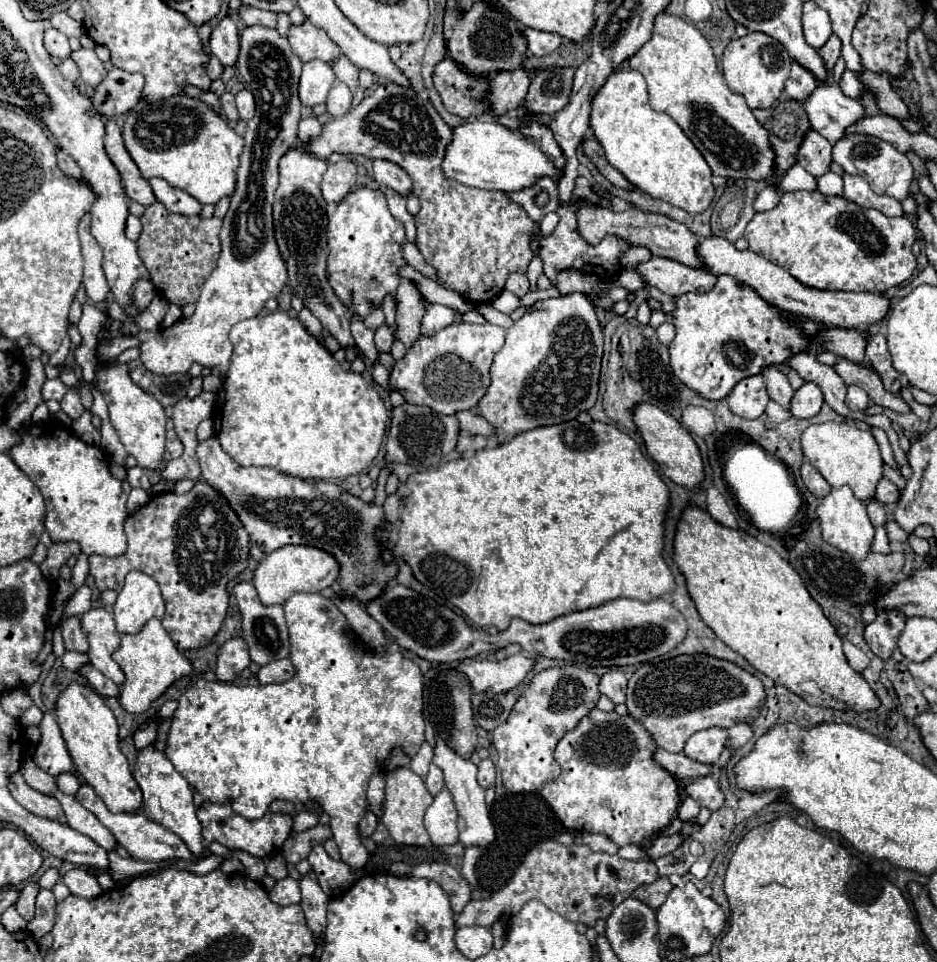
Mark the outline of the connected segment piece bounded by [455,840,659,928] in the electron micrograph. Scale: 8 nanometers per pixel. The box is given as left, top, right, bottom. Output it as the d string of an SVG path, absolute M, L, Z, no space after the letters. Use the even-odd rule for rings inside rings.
M557 840L535 844L527 858L519 864L509 884L487 900L471 900L461 914L455 916L457 926L491 926L501 916L515 916L523 904L531 900L543 902L547 908L563 914L571 922L595 926L597 920L607 920L619 902L631 898L633 890L651 884L659 878L653 860L623 860L605 852L591 852L587 846L565 846Z

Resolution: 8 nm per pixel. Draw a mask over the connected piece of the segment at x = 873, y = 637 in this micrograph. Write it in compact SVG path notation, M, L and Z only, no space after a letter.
M899 610L877 614L875 622L865 628L865 642L871 652L883 660L891 658L891 652L897 644L897 638L905 626L905 616Z

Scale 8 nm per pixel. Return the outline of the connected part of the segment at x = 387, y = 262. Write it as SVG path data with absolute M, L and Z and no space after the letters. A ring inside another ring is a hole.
M365 186L355 188L337 204L335 212L329 216L329 282L339 300L353 314L353 320L365 318L371 312L373 304L381 304L385 294L395 294L399 284L397 268L405 264L401 256L403 240L403 224L391 216L383 190L371 190Z

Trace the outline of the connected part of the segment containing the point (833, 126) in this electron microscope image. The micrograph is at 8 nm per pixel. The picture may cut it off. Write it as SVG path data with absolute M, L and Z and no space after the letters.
M831 80L819 82L809 98L803 100L803 108L809 114L811 126L831 144L843 136L849 124L865 116L865 108L859 100L847 98Z

